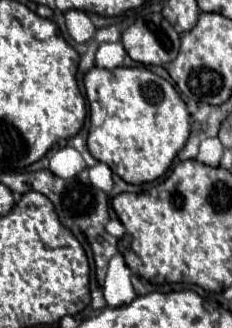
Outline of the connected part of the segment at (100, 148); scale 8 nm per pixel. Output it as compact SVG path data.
M93 67L85 75L85 93L91 111L87 147L97 161L111 167L123 181L141 185L159 179L175 155L185 147L191 115L177 89L145 67Z

